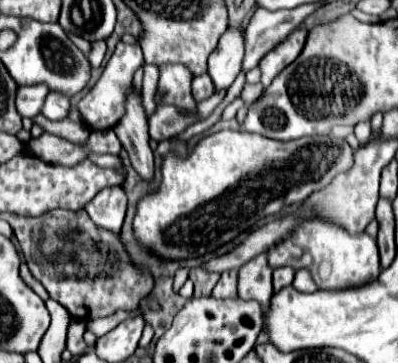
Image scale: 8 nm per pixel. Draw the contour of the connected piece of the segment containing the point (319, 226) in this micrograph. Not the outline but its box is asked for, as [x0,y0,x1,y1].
[268,219,380,291]

